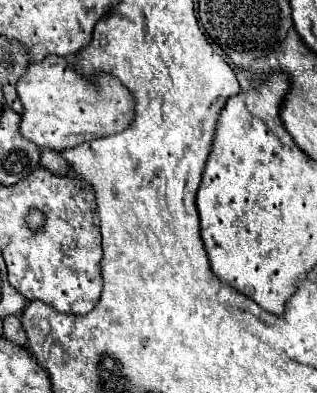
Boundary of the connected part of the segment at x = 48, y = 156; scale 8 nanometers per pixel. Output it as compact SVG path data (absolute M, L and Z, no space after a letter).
M42 153L40 157L40 167L50 171L52 175L66 175L70 169L66 165L66 161L62 161L60 153Z

